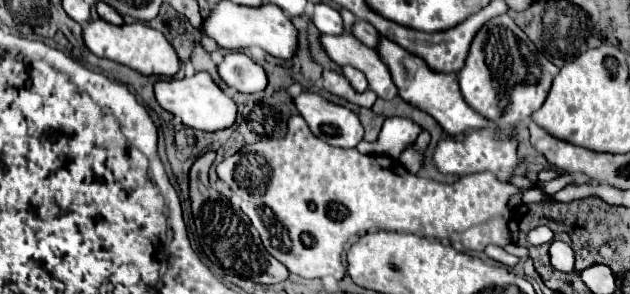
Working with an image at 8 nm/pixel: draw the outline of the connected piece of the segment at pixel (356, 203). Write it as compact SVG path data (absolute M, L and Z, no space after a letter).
M292 116L288 122L288 134L284 138L266 138L256 144L248 144L224 162L216 166L218 176L242 198L242 212L252 220L252 226L260 232L264 248L280 260L292 274L302 278L344 276L342 252L350 236L368 230L394 230L422 234L426 238L450 240L450 244L482 252L488 244L506 246L510 242L510 210L508 198L518 192L510 182L500 182L492 172L478 172L462 176L454 184L440 184L434 180L418 178L390 156L364 156L356 148L334 148L318 140L302 116Z

